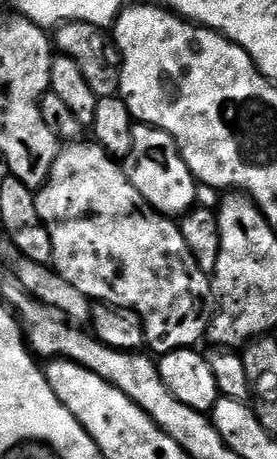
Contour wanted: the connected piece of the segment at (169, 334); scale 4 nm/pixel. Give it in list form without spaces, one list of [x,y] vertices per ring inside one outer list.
[[[77,139],[61,148],[60,153],[54,159],[54,165],[50,167],[50,175],[46,179],[46,183],[41,189],[35,190],[35,194],[38,216],[42,218],[42,223],[46,223],[46,231],[50,231],[50,244],[54,246],[51,266],[62,275],[62,279],[66,279],[66,283],[78,287],[78,291],[82,291],[82,295],[86,295],[93,302],[110,305],[114,309],[123,309],[133,314],[140,321],[140,326],[144,328],[144,340],[147,348],[153,354],[163,355],[179,349],[191,349],[199,346],[200,340],[202,342],[205,340],[210,320],[210,302],[213,300],[213,278],[210,276],[209,270],[198,267],[190,247],[186,247],[186,239],[182,239],[179,224],[173,218],[158,212],[154,206],[146,203],[146,199],[142,199],[142,195],[138,195],[134,183],[130,183],[125,166],[119,160],[109,157],[101,145],[88,139]]]

